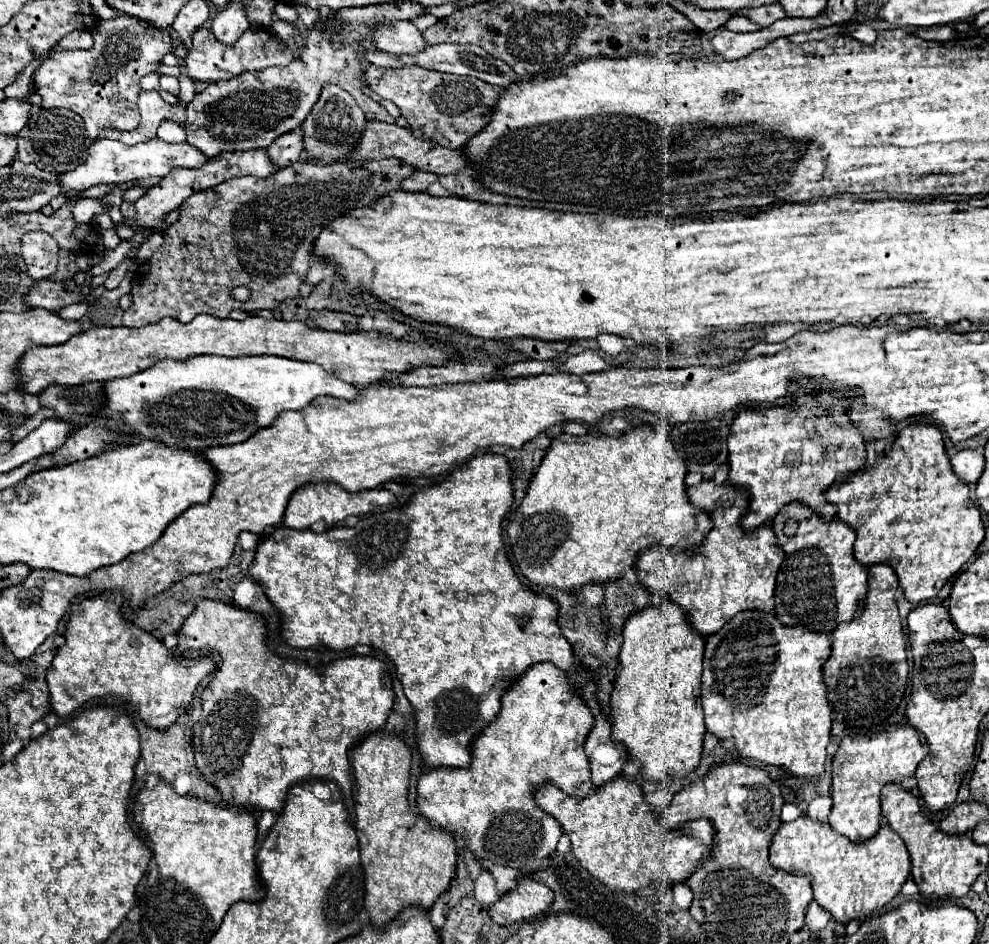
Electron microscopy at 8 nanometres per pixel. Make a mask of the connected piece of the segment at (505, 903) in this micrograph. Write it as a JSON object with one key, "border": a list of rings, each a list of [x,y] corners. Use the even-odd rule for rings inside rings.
{"border":[[[532,877],[518,879],[518,885],[508,893],[500,895],[488,909],[488,915],[498,925],[512,925],[516,921],[526,921],[528,917],[538,917],[552,903],[554,893],[534,881]]]}

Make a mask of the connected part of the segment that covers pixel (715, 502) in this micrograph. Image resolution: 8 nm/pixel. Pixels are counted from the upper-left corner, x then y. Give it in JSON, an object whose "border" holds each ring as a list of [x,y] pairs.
{"border":[[[704,479],[698,487],[688,487],[688,495],[692,505],[708,509],[714,521],[712,531],[700,547],[690,551],[674,551],[664,543],[650,545],[636,559],[634,571],[638,581],[650,593],[660,593],[663,600],[678,603],[688,613],[692,627],[702,635],[720,631],[740,611],[774,611],[774,585],[784,551],[772,529],[744,533],[740,517],[748,511],[748,491],[730,483],[716,485]]]}

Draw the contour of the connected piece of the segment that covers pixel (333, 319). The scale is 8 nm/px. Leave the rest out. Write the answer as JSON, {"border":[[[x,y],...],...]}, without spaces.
{"border":[[[322,311],[316,313],[314,325],[326,331],[340,331],[340,333],[352,333],[358,329],[358,317],[350,313],[336,313],[336,311]]]}

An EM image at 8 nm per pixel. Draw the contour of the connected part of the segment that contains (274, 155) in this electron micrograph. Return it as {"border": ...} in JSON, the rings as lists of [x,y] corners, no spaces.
{"border":[[[292,129],[292,133],[284,133],[284,137],[278,137],[270,147],[268,155],[276,167],[288,167],[300,159],[300,153],[304,151],[304,131]]]}

